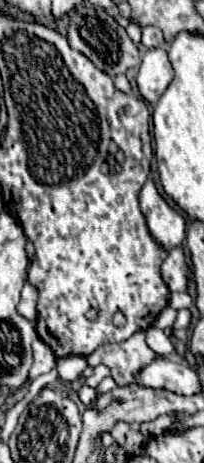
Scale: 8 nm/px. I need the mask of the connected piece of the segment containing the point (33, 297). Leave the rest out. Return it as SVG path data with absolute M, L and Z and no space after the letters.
M29 283L23 285L21 301L17 305L17 311L19 311L19 315L23 315L29 321L35 321L37 319L37 291Z

